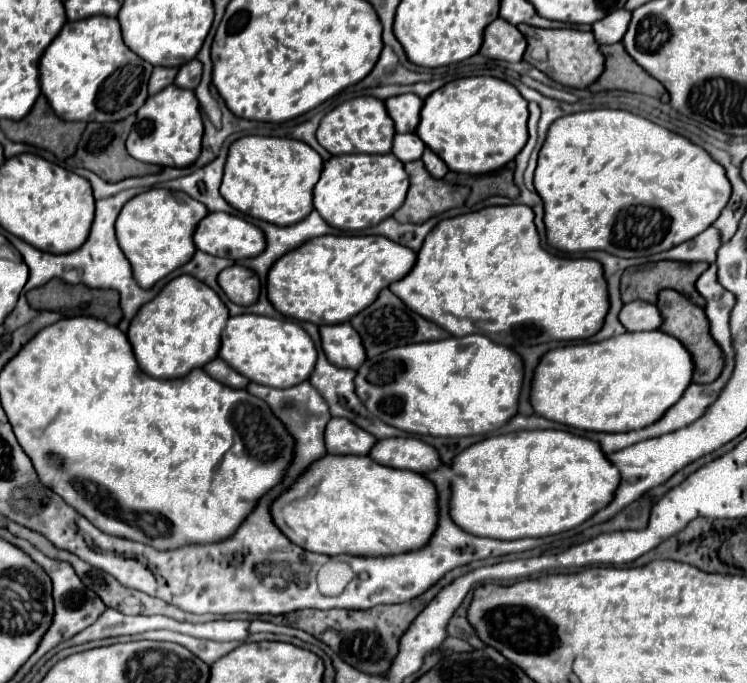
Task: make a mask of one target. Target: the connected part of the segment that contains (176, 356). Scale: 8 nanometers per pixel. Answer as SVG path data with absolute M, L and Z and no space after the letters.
M187 274L173 278L165 288L139 308L131 320L127 338L139 368L153 378L179 378L193 368L201 368L205 362L217 358L221 344L221 330L229 318L227 306L221 298L197 278Z

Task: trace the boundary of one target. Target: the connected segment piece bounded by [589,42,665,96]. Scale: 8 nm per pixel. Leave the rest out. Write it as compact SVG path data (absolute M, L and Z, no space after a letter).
M621 42L613 46L601 46L601 50L605 54L605 72L589 88L591 92L615 90L615 88L629 90L629 92L641 92L647 96L661 96L665 92L665 88L657 80L651 80L649 74L643 68L639 68L633 62L633 58L629 58Z

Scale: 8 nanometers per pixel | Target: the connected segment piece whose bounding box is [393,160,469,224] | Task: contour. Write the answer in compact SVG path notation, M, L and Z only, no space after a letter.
M421 160L405 164L409 172L411 186L403 206L393 214L399 222L421 224L431 216L437 216L449 208L461 206L469 194L469 188L459 188L455 184L447 184L445 180L433 178Z

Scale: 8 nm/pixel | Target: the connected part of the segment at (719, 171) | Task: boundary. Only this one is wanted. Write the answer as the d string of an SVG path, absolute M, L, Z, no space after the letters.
M611 108L567 114L567 116L557 118L557 122L553 122L553 126L549 126L549 134L547 134L547 140L541 148L541 152L539 152L539 162L537 162L537 170L535 170L535 190L545 204L545 228L547 228L549 246L557 248L559 252L569 252L569 254L571 252L603 250L603 252L609 252L609 254L619 256L619 258L651 256L651 254L669 250L669 248L673 248L685 240L695 238L697 234L707 230L719 218L719 214L725 208L729 194L731 194L731 186L729 186L729 180L725 178L723 166L719 162L715 162L701 146L649 122L647 118L635 116L635 114L625 110L611 110Z

